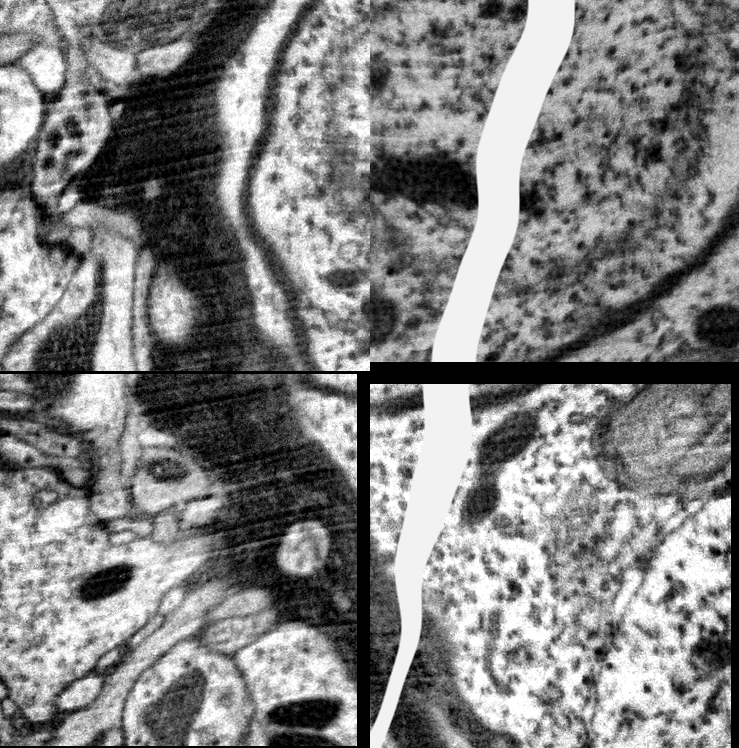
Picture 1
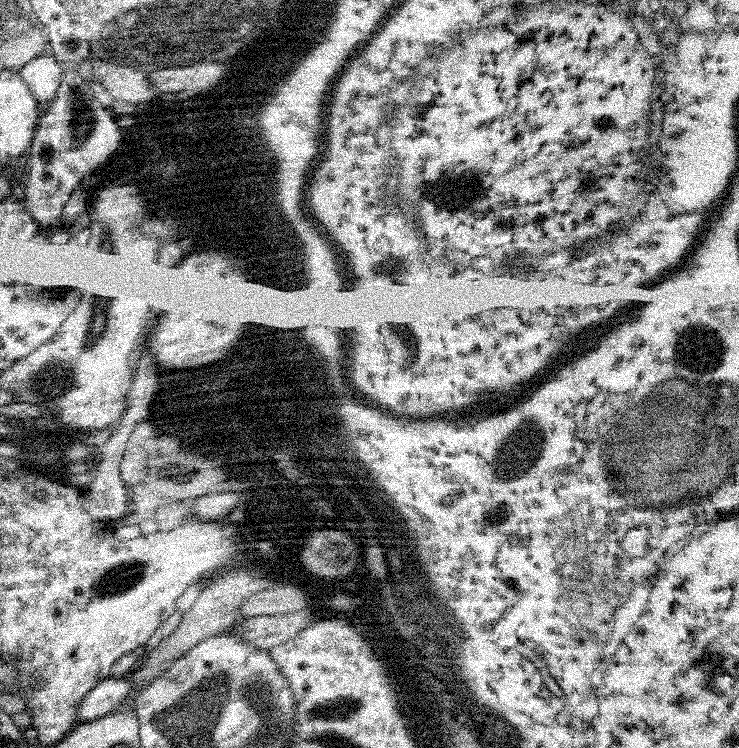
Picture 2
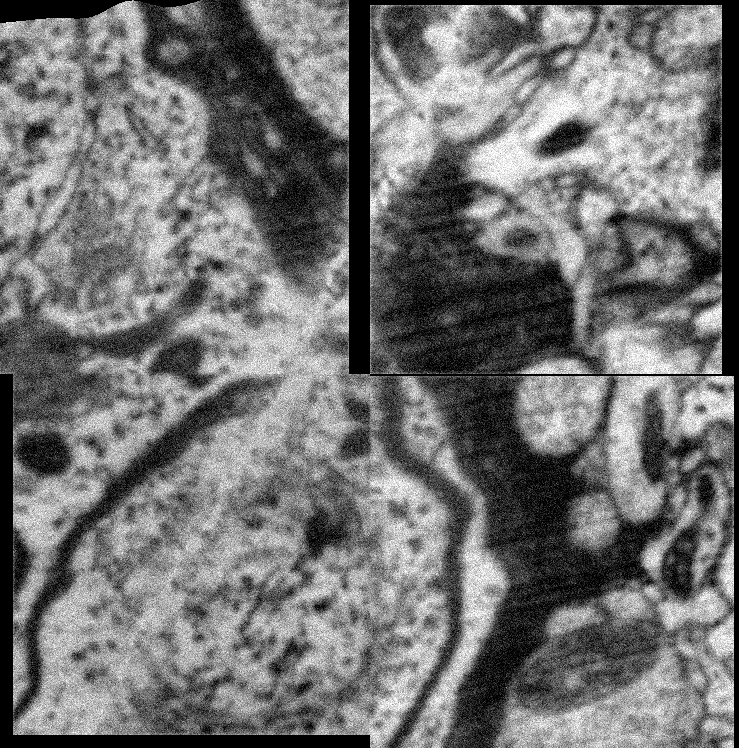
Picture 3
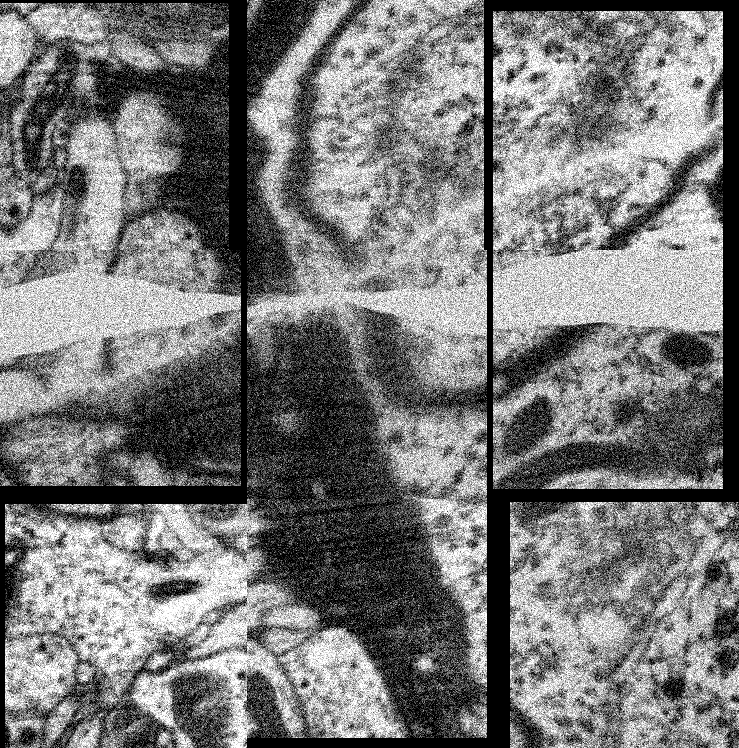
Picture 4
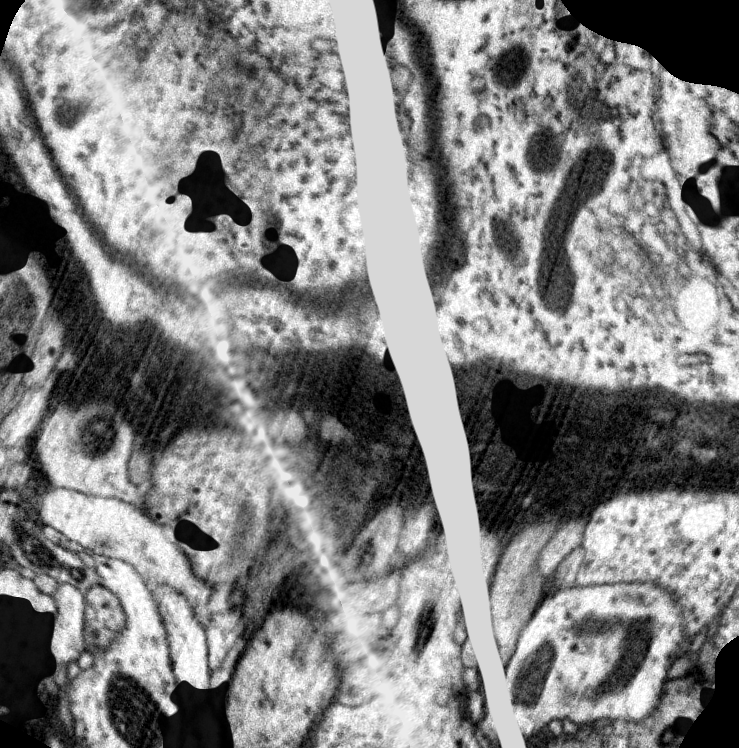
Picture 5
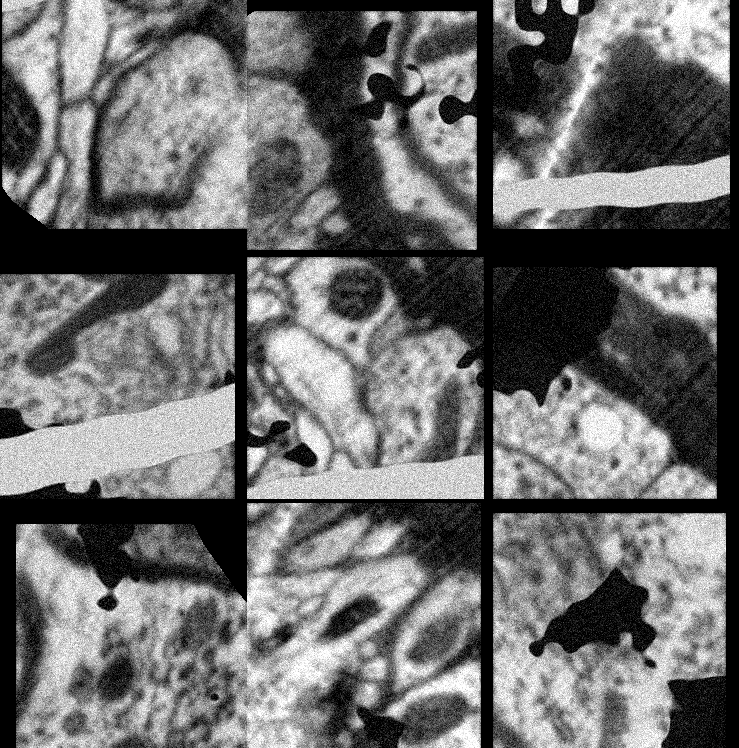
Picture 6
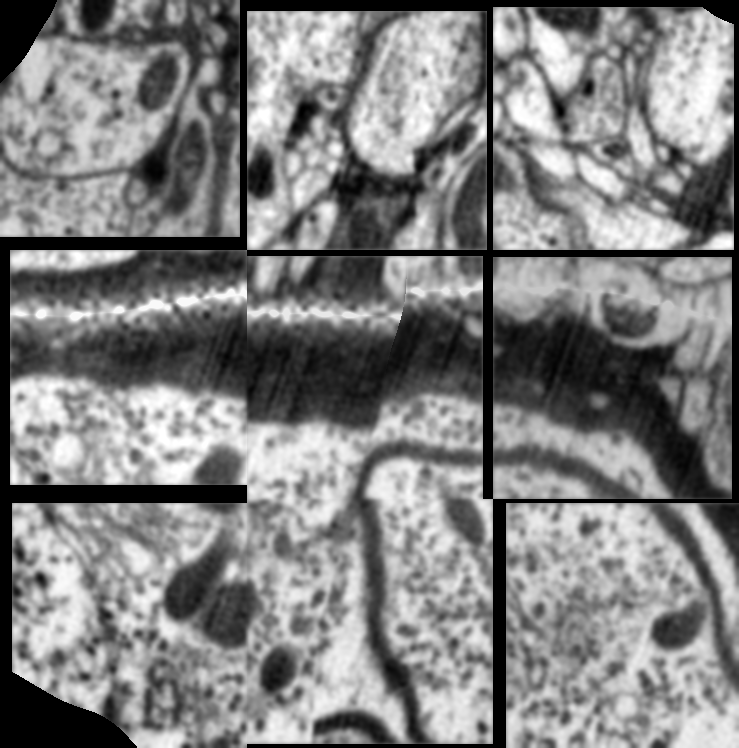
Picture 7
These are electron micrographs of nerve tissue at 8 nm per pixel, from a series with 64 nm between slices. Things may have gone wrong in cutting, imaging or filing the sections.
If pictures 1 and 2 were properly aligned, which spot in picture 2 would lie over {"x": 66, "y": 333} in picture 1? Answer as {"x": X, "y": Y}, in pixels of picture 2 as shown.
{"x": 56, "y": 359}

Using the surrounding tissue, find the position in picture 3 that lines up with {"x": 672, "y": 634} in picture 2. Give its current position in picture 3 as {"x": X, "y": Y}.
{"x": 19, "y": 195}

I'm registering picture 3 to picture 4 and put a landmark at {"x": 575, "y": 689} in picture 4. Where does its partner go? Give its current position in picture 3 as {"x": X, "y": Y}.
{"x": 119, "y": 112}

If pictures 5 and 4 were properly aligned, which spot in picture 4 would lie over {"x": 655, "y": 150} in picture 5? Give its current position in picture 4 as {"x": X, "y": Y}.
{"x": 726, "y": 526}

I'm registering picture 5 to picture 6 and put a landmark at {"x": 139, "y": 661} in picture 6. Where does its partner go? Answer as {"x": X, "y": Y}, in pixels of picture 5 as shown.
{"x": 524, "y": 51}

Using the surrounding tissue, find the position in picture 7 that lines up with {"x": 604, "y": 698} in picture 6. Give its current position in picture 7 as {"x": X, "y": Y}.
{"x": 478, "y": 527}

